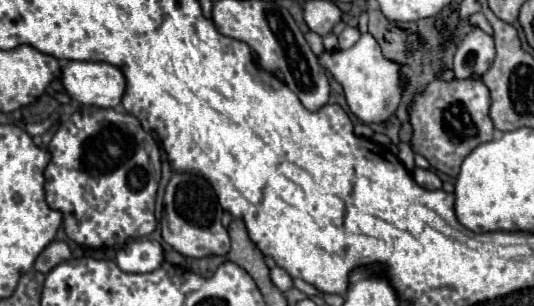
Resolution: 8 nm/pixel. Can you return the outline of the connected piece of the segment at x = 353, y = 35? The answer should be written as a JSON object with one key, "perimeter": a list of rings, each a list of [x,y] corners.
{"perimeter":[[[344,27],[344,31],[338,35],[340,49],[350,49],[358,39],[360,39],[360,31],[358,31],[358,29],[354,29],[354,27]]]}

